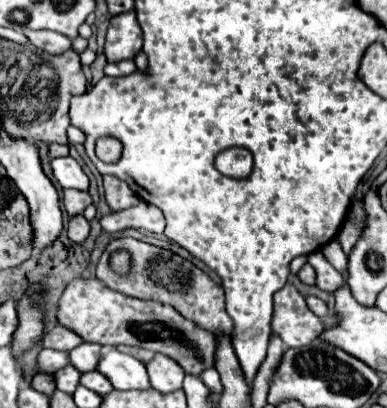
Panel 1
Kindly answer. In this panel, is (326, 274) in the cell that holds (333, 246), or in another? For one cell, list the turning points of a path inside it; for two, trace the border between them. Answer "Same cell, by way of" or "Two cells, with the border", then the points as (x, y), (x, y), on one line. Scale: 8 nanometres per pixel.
Two cells, with the border (321, 250), (322, 253), (326, 256), (326, 259), (335, 267), (335, 270), (337, 270), (337, 272), (340, 272), (344, 277), (346, 277)

